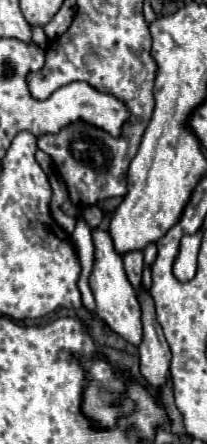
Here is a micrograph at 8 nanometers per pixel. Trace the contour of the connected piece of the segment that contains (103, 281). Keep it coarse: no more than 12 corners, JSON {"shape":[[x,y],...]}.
{"shape":[[93,228],[89,286],[97,314],[139,346],[135,288],[111,234]]}

